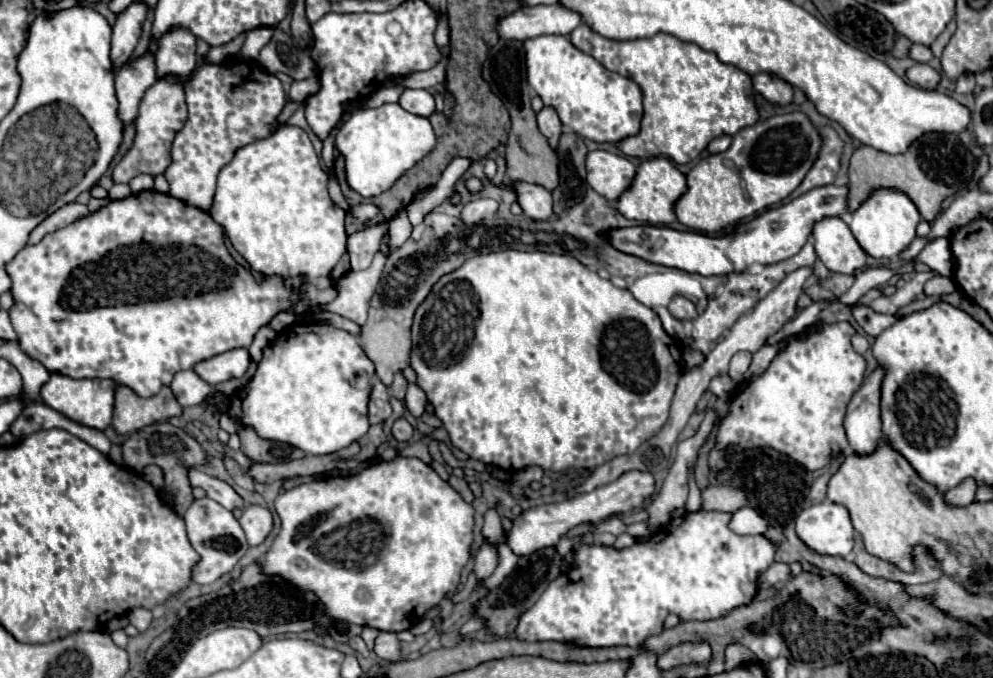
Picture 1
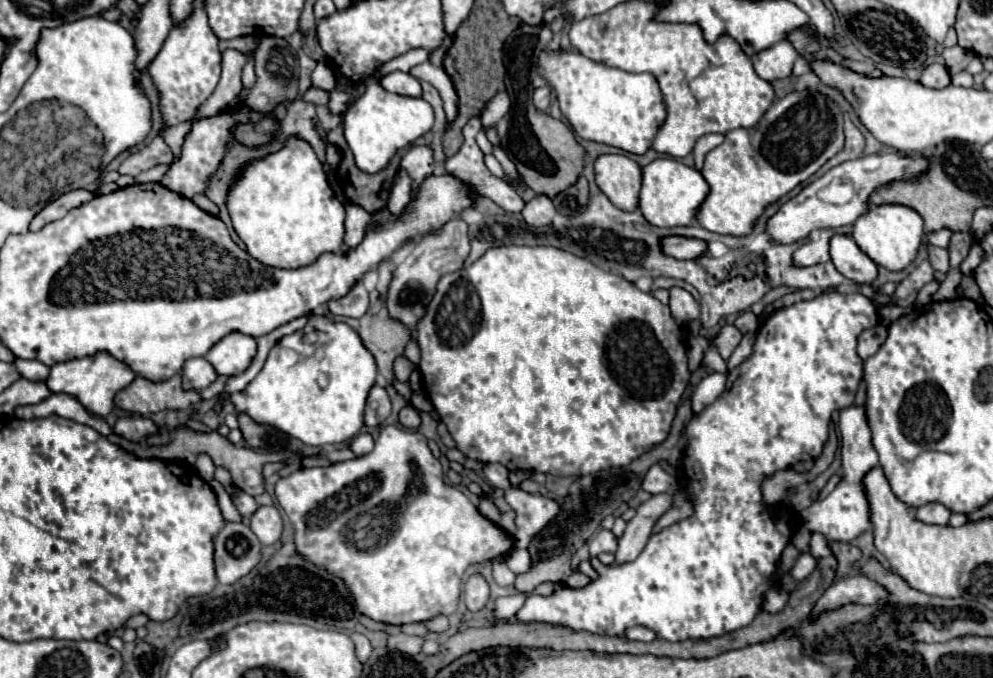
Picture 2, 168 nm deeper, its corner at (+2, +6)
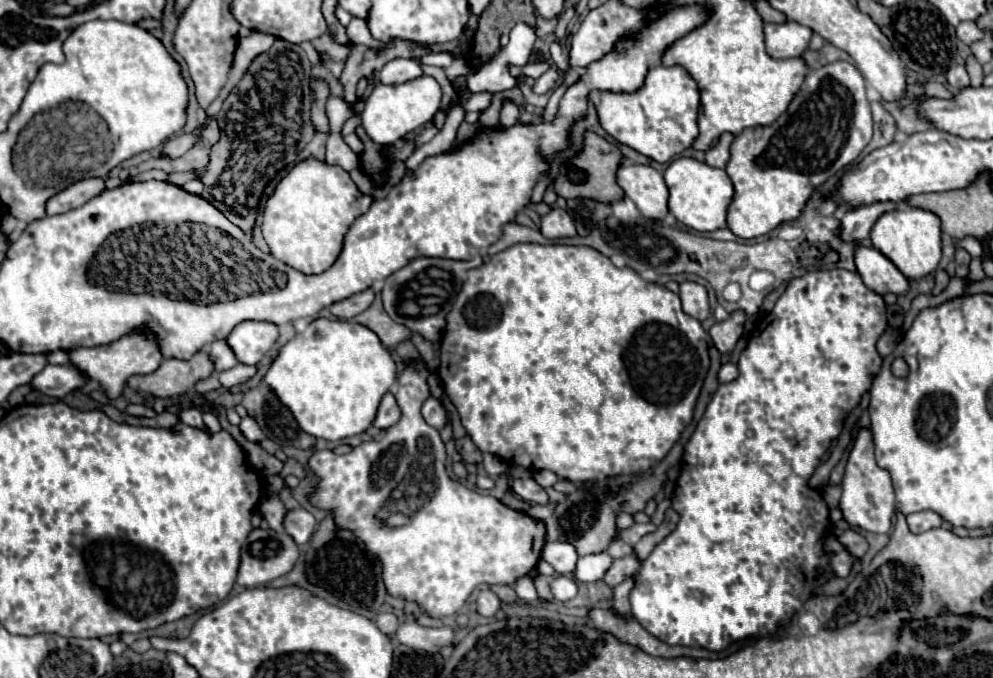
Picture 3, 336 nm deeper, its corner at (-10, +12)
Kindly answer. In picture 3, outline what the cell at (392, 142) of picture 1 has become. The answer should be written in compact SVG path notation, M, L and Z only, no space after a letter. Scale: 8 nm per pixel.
M421 75L419 79L401 85L377 85L367 97L365 111L361 113L361 125L365 133L379 145L391 145L401 137L429 123L441 109L441 87L433 77Z

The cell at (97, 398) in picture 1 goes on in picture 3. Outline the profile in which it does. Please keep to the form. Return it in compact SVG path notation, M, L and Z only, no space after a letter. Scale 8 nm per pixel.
M131 333L131 335L127 335L123 339L117 339L117 341L109 343L109 345L91 347L91 349L87 349L87 347L75 349L75 351L69 353L69 359L71 359L69 363L73 367L77 367L83 375L87 375L91 381L97 381L109 399L119 399L121 393L123 393L125 381L131 375L153 373L159 367L163 357L161 357L153 337L145 337L141 333Z

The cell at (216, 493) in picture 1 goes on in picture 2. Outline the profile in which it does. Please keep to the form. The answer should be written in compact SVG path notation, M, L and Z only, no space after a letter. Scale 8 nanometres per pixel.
M241 493L239 497L233 497L233 501L235 501L239 513L245 515L245 517L251 517L251 513L255 513L255 509L259 507L257 501L251 495L247 495L247 493Z

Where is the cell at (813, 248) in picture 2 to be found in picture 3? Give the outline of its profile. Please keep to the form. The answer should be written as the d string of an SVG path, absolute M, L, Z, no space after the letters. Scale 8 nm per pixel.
M873 203L867 207L859 207L859 209L847 209L843 211L841 219L839 219L839 239L841 241L863 241L869 239L869 231L873 227L873 223L877 221L877 217L885 211L891 211L899 207L899 203Z

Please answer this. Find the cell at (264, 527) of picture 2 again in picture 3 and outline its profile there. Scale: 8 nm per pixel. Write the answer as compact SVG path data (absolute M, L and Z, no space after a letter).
M291 509L283 519L283 529L293 537L295 543L307 543L315 529L315 519L305 509Z

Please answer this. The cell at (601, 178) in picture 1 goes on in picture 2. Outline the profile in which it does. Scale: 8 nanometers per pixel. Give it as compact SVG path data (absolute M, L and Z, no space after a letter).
M601 155L595 161L595 181L615 207L623 211L639 207L643 173L633 159L625 155Z

